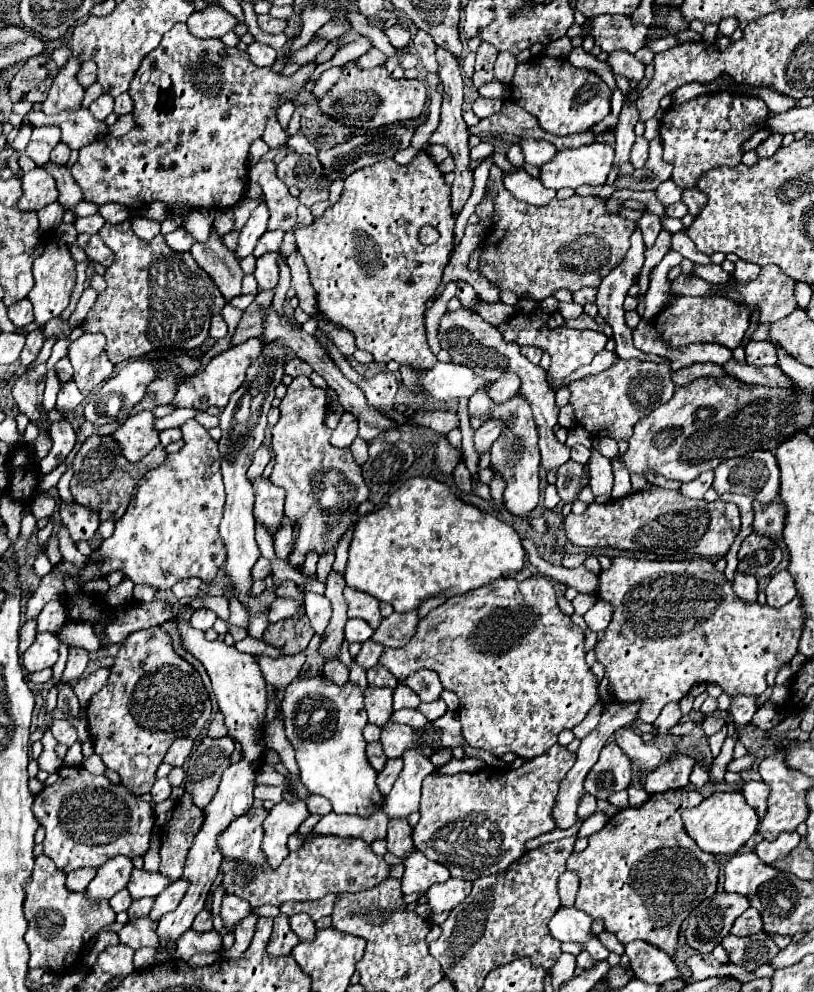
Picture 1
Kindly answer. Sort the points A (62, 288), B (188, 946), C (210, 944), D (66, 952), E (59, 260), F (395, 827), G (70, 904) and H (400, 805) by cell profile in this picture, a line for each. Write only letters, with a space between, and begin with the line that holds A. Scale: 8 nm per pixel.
A E
B C
D G
F
H

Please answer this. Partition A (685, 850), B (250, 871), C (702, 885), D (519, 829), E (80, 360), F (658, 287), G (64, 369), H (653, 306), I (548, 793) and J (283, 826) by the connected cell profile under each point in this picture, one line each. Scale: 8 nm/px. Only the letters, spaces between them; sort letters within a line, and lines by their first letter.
A C
B
D I
E
F H
G
J

